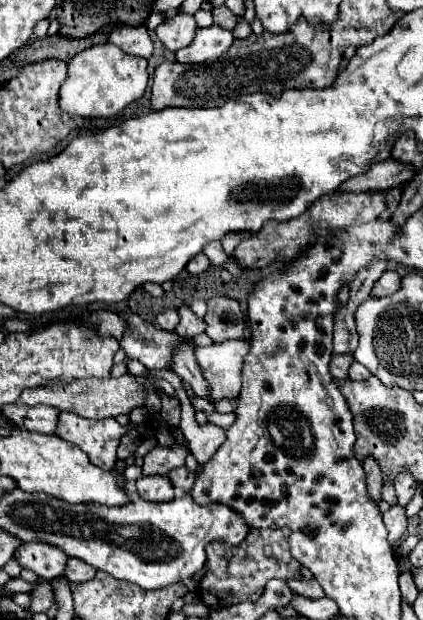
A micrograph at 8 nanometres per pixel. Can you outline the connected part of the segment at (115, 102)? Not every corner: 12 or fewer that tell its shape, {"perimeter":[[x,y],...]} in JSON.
{"perimeter":[[99,44],[69,60],[59,106],[107,118],[139,100],[147,60]]}

